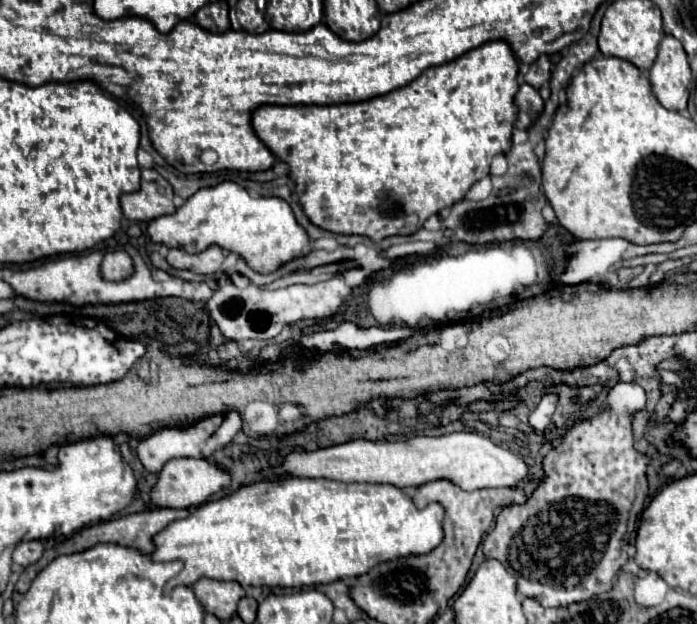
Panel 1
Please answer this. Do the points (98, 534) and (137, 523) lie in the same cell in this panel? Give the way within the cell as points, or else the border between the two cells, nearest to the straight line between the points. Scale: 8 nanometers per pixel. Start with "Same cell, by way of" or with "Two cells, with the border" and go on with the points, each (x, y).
Same cell, by way of (119, 536)

